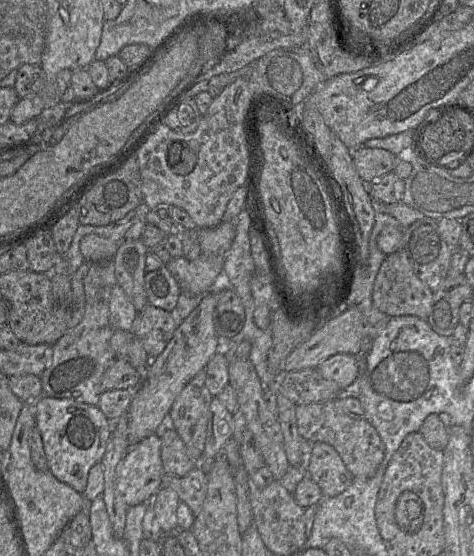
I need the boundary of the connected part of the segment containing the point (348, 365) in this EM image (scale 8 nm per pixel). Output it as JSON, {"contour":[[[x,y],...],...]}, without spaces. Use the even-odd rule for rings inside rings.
{"contour":[[[335,354],[322,361],[316,370],[323,378],[335,381],[341,390],[346,390],[359,375],[358,360],[352,354]]]}

